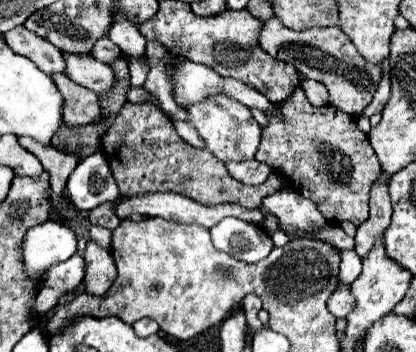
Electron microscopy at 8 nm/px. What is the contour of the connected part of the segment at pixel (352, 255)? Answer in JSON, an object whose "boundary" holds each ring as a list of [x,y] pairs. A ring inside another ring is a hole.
{"boundary":[[[345,250],[341,252],[341,270],[339,270],[339,280],[345,286],[351,286],[357,276],[361,274],[363,266],[361,266],[361,258],[357,256],[355,250]]]}

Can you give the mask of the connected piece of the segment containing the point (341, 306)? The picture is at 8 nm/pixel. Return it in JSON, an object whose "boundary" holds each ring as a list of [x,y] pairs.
{"boundary":[[[337,286],[337,290],[333,292],[333,296],[327,302],[327,308],[335,318],[345,318],[353,310],[353,294],[351,294],[351,290]]]}

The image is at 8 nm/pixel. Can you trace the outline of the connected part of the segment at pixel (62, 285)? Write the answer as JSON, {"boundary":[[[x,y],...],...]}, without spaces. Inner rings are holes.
{"boundary":[[[71,256],[69,260],[55,264],[47,270],[45,284],[37,294],[35,312],[37,316],[45,316],[63,294],[77,292],[85,278],[85,260],[81,256]]]}

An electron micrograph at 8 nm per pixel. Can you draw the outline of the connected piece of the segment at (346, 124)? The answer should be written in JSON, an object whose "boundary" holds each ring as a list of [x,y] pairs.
{"boundary":[[[301,88],[285,104],[277,104],[277,108],[281,108],[283,122],[267,116],[269,126],[263,128],[261,148],[255,158],[271,168],[281,168],[293,188],[315,202],[331,224],[349,220],[359,226],[365,222],[369,216],[371,186],[383,172],[367,134],[357,128],[357,118],[345,116],[345,112],[337,112],[329,104],[325,108],[313,108]]]}

